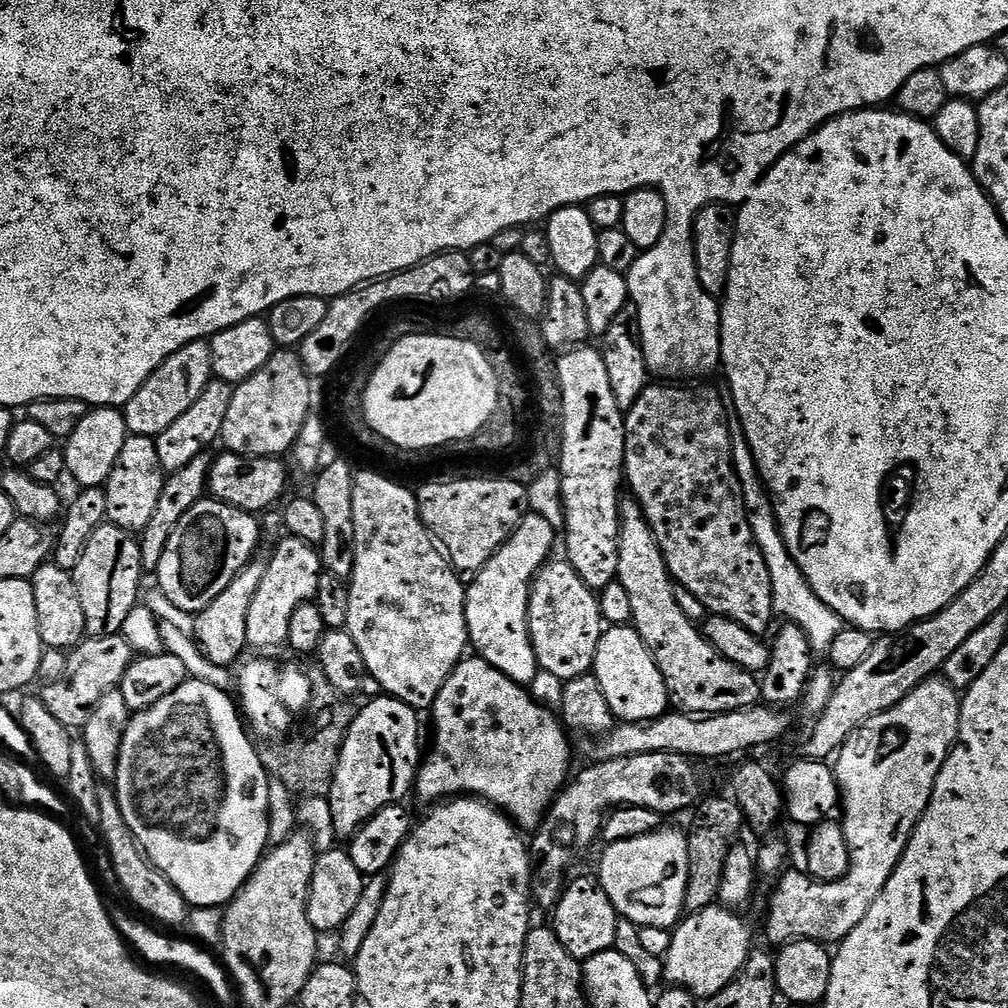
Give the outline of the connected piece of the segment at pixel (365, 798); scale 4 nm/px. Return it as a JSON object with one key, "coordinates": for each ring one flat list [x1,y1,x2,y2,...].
{"coordinates":[[387,694,377,695,377,700,372,700,368,705,365,706,361,712,357,711,355,713,354,719,351,726,348,728,348,737,344,740,344,745,340,751,340,761,336,767,336,773,332,779,332,789,329,790,327,794,327,802,332,811,332,817,334,818,334,830,336,831,337,837,340,838,351,838,355,836,358,829,369,820,374,814,378,814,378,810,382,810,386,806,391,804,399,804,405,798,404,795,411,793,413,791,416,782,416,773,422,763,422,751,420,752,420,720,418,717,417,709,406,706,401,700,394,700,391,696]]}

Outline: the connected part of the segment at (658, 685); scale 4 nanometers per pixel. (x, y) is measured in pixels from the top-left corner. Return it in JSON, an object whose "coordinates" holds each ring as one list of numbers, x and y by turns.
{"coordinates":[[612,626,598,642,594,675,606,694,606,702,617,721,630,724,647,724,669,711,668,687,658,670,646,642,631,626]]}

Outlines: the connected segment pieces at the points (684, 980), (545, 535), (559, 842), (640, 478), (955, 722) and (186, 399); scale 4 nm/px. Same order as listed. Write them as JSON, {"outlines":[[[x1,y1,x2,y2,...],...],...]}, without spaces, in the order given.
{"outlines":[[[713,906,685,915,672,932,672,941,664,961,664,978,669,985,685,988,697,998,718,994,740,973,754,947,752,932,735,911]],[[526,514,511,538,471,577,472,584,470,580,466,588,464,601,471,647,480,651,479,659,490,662,515,684,532,686,536,680,538,665,528,633,528,595,532,579,549,563,555,544,557,547,558,529,538,515]],[[651,752,650,754,634,754,617,760,592,762,589,768,584,768,580,773,575,773,574,779,561,791,555,802,544,815,544,820,539,828,535,829,533,840,530,840,530,855,532,857,534,875,530,889,533,901,539,906,553,911,561,894,566,887,564,871,576,860,576,852,584,852,596,836,601,835,606,817,613,810,623,806,626,808,645,808,651,812,660,813,661,817,668,818,671,812,684,812,695,809,705,795,704,784,700,781,700,772,695,759,674,754,673,752]],[[652,382,649,383,648,387,642,390,642,394,638,398,638,402,634,402,634,406,630,409,627,409,626,415,624,417,624,437,626,438,626,450,624,451,624,475,626,477,627,487,632,487,631,495,635,498,635,500,640,503,640,508,644,512,644,517,646,518,646,522,650,526,650,530,654,534,654,538,656,539,656,544,662,550,662,554,664,555,664,561,666,562,666,566,668,567,668,572,671,574,673,581,677,585,684,587,686,590,690,592,690,594,694,595,694,597,698,598,700,602,702,602,707,611,709,613,725,616,726,618,730,618,734,622,738,622,742,626,746,626,746,630,750,630,755,636,763,637,765,635,764,631,767,630,768,627,771,629,773,627,772,620,774,621,774,609,772,606,772,587,770,586,770,570,766,570,766,558,762,554,762,550,758,545,756,545,756,539,754,538,754,534,752,533,752,527,750,526,750,522,748,521,748,511,746,510,746,506,744,505,744,487,740,485,740,479,738,478,738,474,736,473,736,467,732,464,732,443,730,442,730,430,728,429,728,417,730,415,729,409,726,407,726,400,720,397,720,392,716,388,711,388,708,385,708,382,696,382,693,388,680,388,684,386,677,386,672,382]],[[926,680,909,696,902,698,898,706,868,720,844,743,835,757,834,771,840,783,842,812,844,808,842,823,850,850,848,872,841,880,822,882,813,880,803,871,788,870,775,881,776,889,768,904,768,936,776,946,789,944,792,940,819,940,825,946,832,946,847,938,850,930,854,930,854,926,866,918,870,906,874,906,878,894,882,894,886,882,894,874,912,831,932,800,934,782,956,741,960,739,960,701,957,689,947,680]],[[195,340,182,346,182,350,170,354,170,358,166,358,166,362,162,362,162,366,158,366,150,378,146,378,138,394,134,394,134,398,123,405,124,421,129,433,153,438,162,434,162,430,168,429,181,414,190,410,190,406,194,406,198,394,202,394,202,390,206,390,213,379,211,343]]]}

